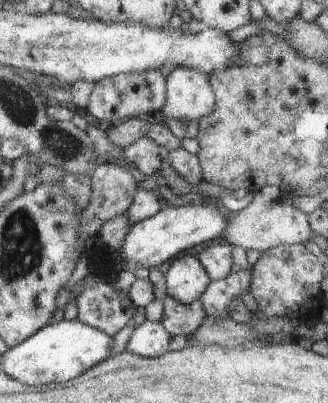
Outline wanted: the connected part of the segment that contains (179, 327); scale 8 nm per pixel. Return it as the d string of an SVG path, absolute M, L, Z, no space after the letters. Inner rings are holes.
M166 296L162 304L163 313L159 323L171 338L176 335L192 336L205 319L205 313L198 300L186 305Z

